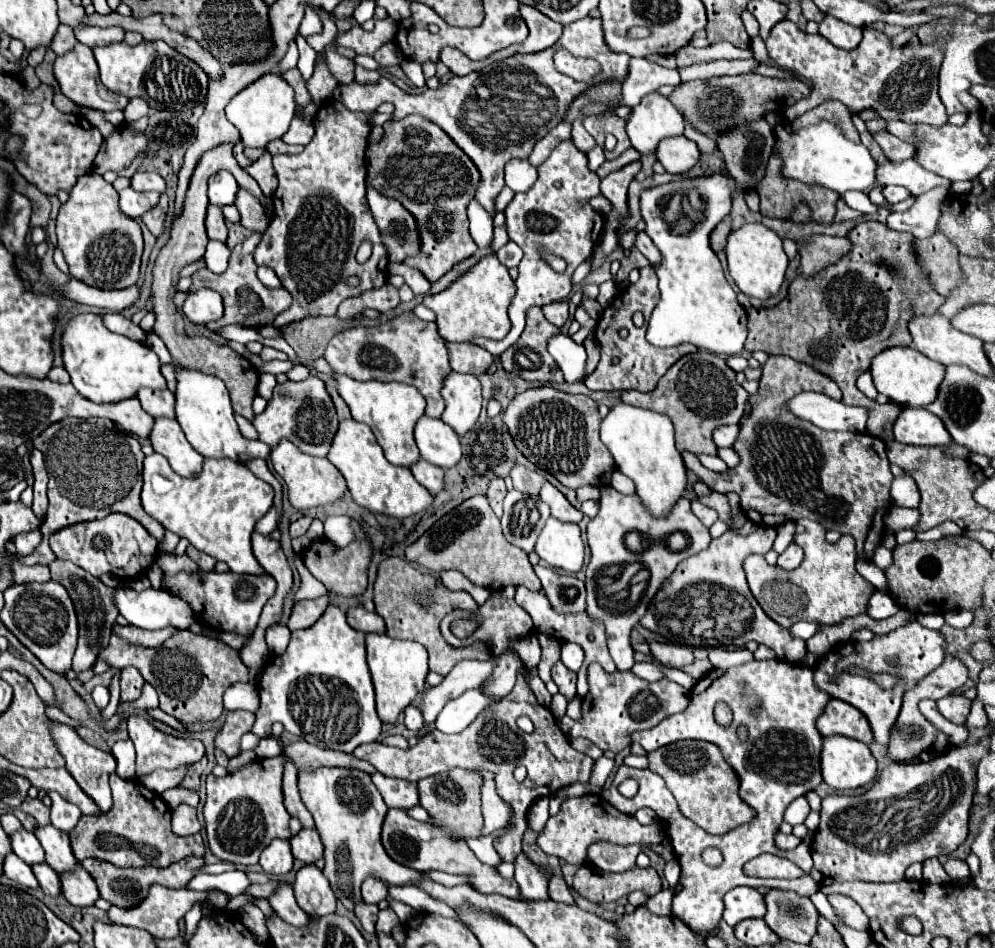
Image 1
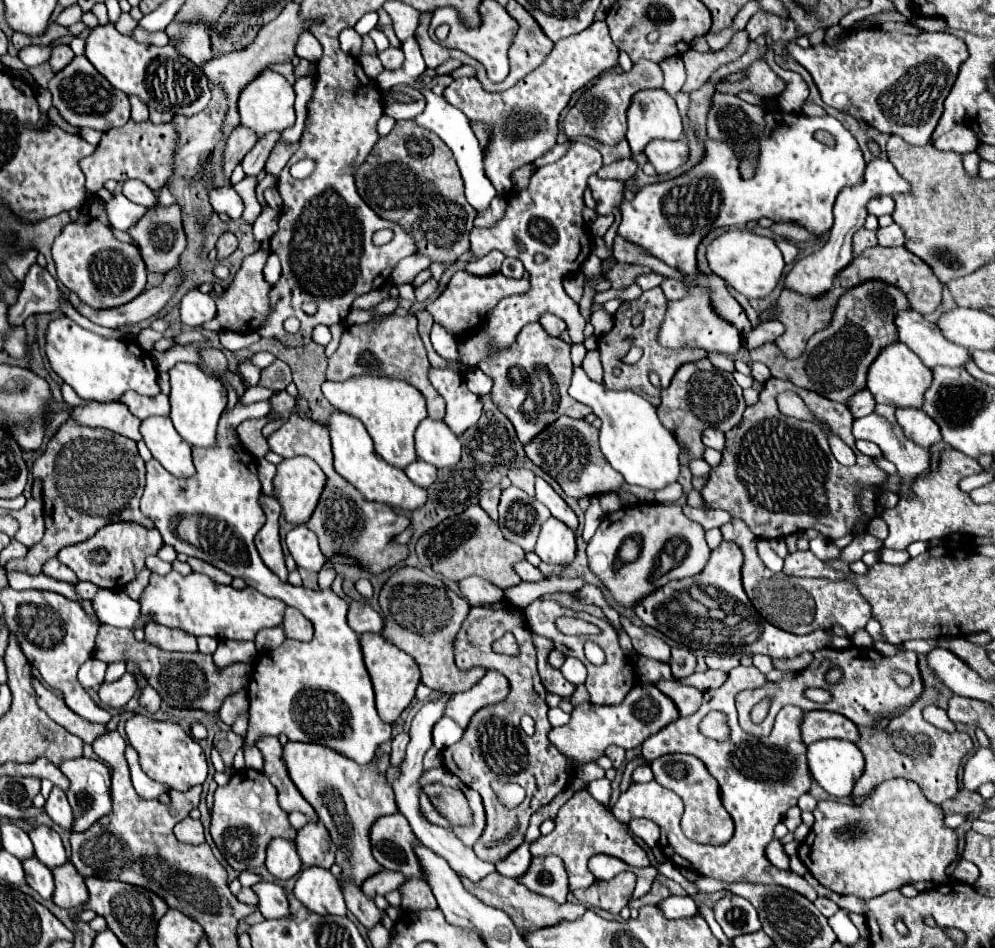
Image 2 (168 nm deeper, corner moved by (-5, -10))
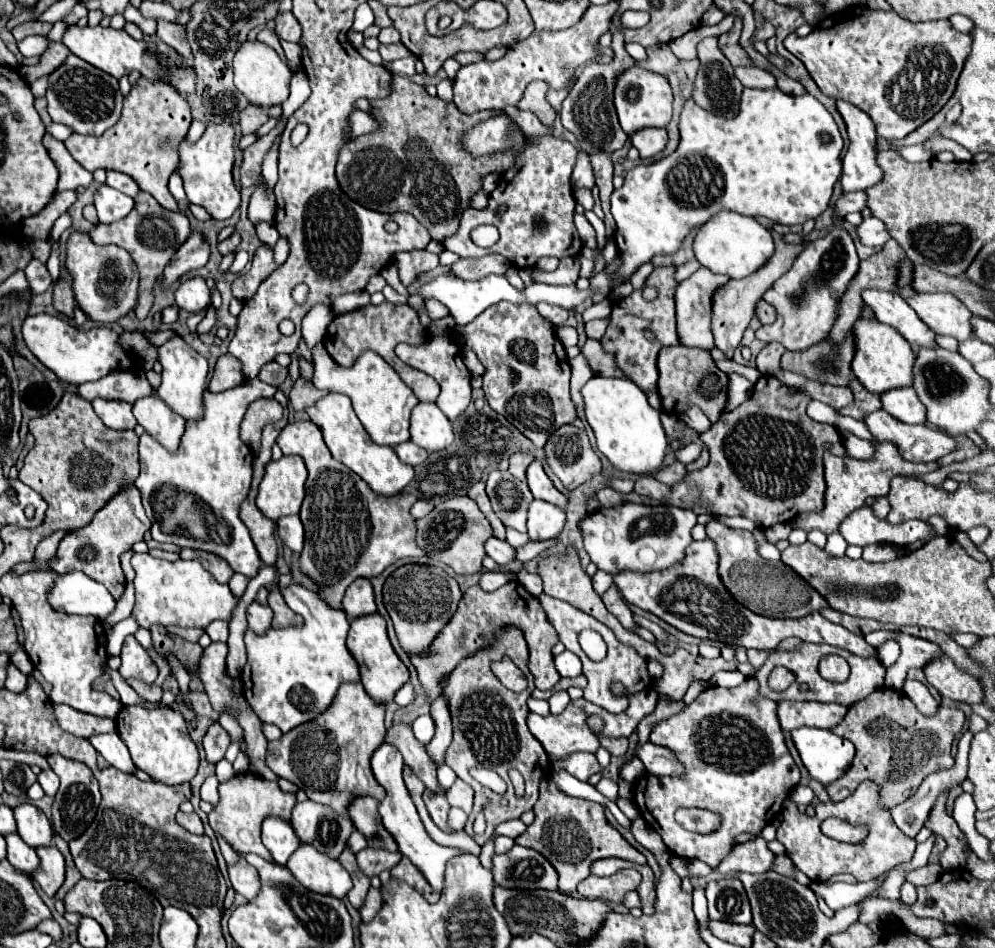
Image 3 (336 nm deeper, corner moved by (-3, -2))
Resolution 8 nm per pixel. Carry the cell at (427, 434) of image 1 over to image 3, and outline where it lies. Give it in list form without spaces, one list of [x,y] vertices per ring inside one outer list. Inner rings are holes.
[[[418,403],[410,419],[410,439],[428,453],[444,451],[454,443],[452,423],[434,403]]]

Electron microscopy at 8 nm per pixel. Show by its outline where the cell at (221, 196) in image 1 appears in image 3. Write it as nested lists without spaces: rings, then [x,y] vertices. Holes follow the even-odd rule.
[[[228,123],[208,125],[208,129],[204,131],[204,135],[196,145],[188,145],[186,139],[180,143],[180,175],[184,179],[186,197],[190,203],[202,205],[214,219],[228,219],[240,207],[240,191],[232,181],[232,165],[234,165],[232,147],[234,147],[234,127]]]

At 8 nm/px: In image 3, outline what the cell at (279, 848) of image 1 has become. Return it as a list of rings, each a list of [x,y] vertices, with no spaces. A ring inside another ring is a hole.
[[[268,817],[262,823],[262,843],[278,865],[286,865],[290,855],[300,847],[300,839],[294,835],[290,823],[278,817]]]

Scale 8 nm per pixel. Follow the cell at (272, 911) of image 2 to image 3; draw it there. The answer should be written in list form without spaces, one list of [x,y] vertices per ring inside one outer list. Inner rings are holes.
[[[240,855],[238,865],[228,867],[228,873],[230,873],[230,883],[236,889],[236,893],[244,895],[246,899],[254,899],[254,895],[258,893],[258,887],[262,885],[260,885],[260,879],[254,867],[244,861],[244,855]]]

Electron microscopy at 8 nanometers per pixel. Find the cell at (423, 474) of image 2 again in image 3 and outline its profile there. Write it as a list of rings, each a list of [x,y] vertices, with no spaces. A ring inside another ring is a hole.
[[[406,441],[400,447],[396,447],[396,455],[400,457],[402,463],[406,463],[410,467],[416,467],[428,459],[428,453],[424,449],[420,449],[418,445],[414,445],[412,441]]]

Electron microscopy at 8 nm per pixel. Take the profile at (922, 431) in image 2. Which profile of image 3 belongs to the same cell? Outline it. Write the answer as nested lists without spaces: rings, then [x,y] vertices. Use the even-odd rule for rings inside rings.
[[[912,387],[892,389],[888,393],[882,393],[880,399],[882,399],[882,409],[900,419],[902,423],[910,425],[926,423],[926,407],[922,407]]]

